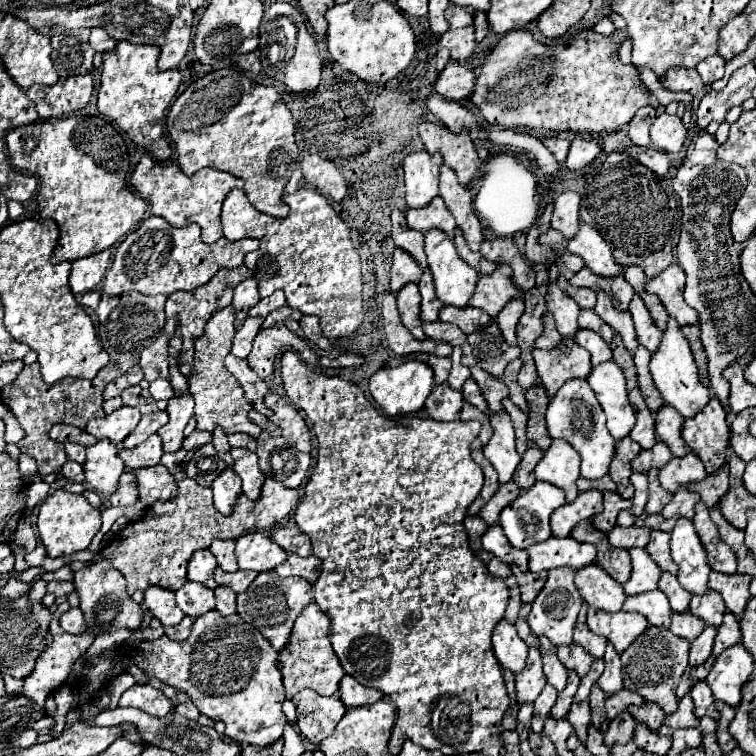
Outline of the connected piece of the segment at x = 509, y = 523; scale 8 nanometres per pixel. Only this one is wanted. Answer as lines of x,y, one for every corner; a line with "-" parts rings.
537,481
529,491
523,491
509,507
503,509
503,513
501,513
503,533
507,535
509,543
515,549
527,549
527,547
531,547
531,543
543,543
547,537
551,537
551,527
549,527
551,513
557,507
563,507
565,503
567,503
565,495
563,495
563,491
559,491
559,487

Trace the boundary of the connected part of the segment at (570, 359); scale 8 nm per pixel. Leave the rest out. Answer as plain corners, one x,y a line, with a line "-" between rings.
573,343
567,355
559,351
535,349
533,359
549,397
555,397
555,393
563,383
567,383
567,379
587,379
587,373
591,373
591,359
587,351
577,343

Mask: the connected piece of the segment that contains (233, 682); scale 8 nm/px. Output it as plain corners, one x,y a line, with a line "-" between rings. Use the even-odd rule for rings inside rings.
209,611
195,619
191,635
185,641
173,641
163,635
155,641
141,641
135,647
117,647
113,655
99,653
89,657
85,667
73,677
73,683
81,691
87,691
87,695
97,695
117,675
127,673
129,665
137,665
147,675
187,693
203,715
223,721
225,733
237,743
269,747
283,735
287,723
281,711
285,691
275,659
277,651
273,645
237,613
223,617
219,611

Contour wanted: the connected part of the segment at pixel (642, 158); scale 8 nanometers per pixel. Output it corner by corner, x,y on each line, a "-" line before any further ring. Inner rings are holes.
651,147
645,149
645,151
641,151
637,155
637,161
641,165
645,165
647,169
651,169
653,173
657,173
657,175
665,175
669,171
669,167
671,167
669,155
667,153
661,153
657,149
651,149

